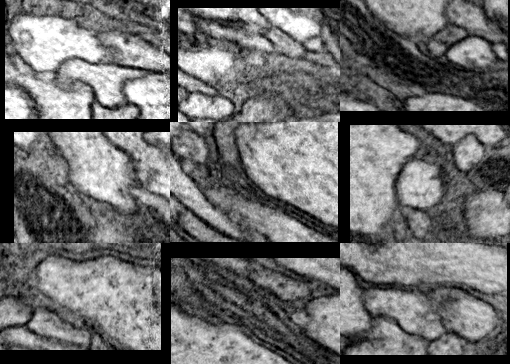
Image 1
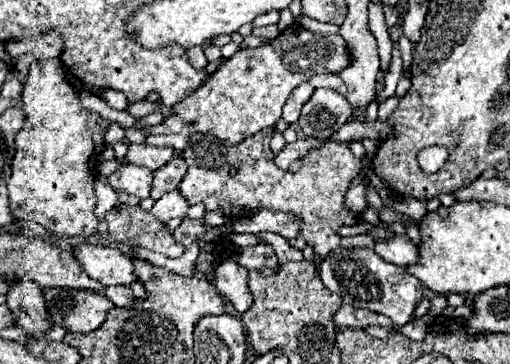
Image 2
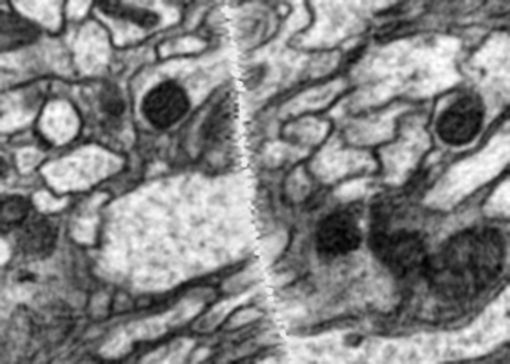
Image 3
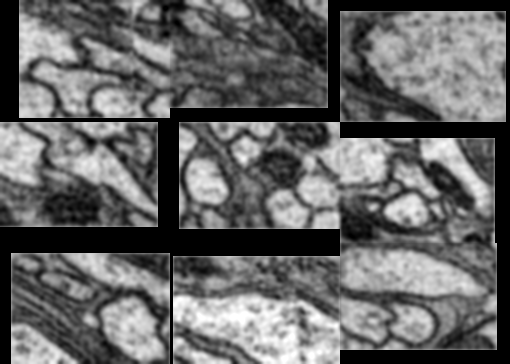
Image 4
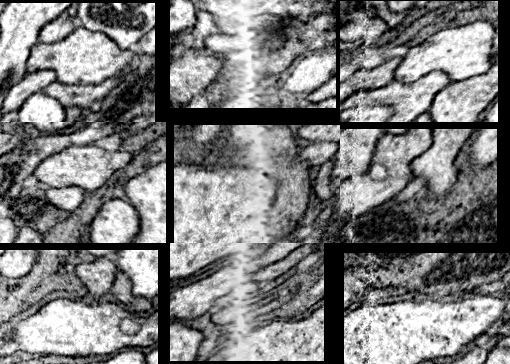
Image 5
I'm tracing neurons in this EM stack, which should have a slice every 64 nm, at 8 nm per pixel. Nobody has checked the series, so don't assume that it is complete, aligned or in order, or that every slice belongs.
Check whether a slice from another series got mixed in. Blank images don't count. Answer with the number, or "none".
2

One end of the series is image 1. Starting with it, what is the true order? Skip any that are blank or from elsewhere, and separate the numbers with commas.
1, 4, 5, 3

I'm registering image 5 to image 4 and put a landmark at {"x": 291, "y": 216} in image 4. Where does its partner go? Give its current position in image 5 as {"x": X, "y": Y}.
{"x": 22, "y": 264}

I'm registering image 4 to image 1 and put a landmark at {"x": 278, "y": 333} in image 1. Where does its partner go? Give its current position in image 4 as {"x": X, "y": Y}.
{"x": 64, "y": 328}

